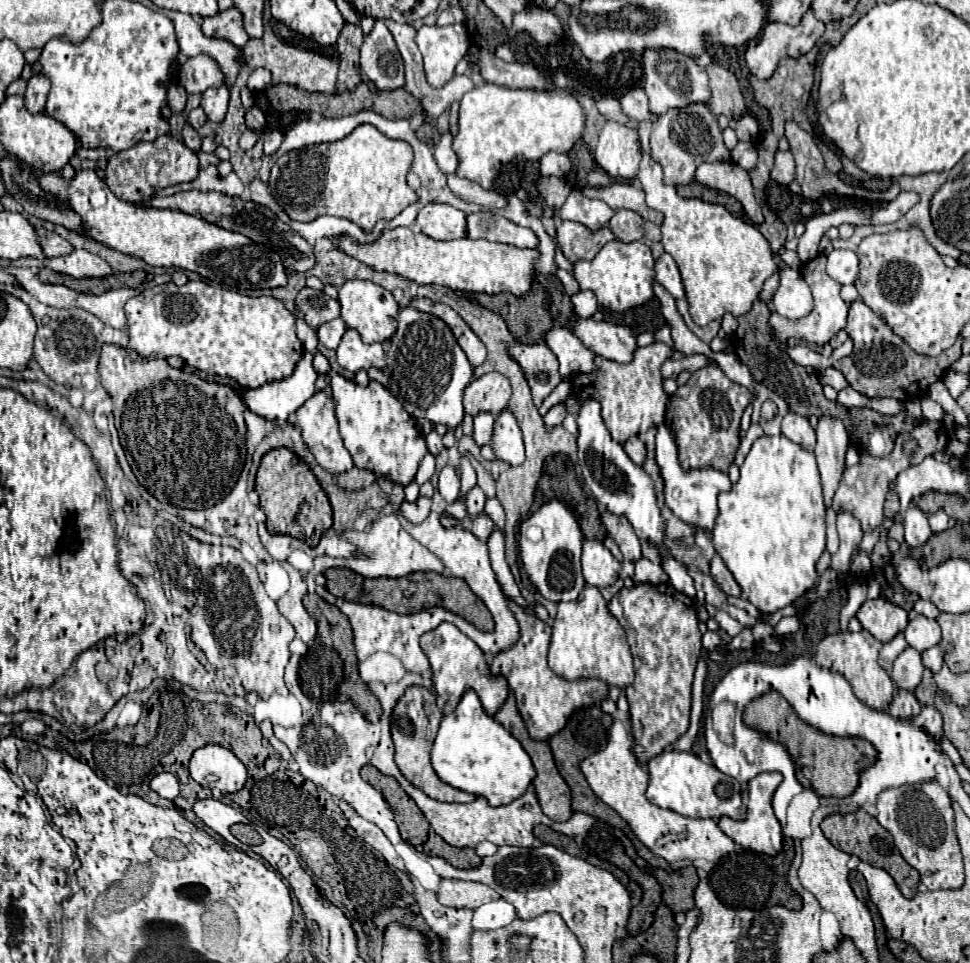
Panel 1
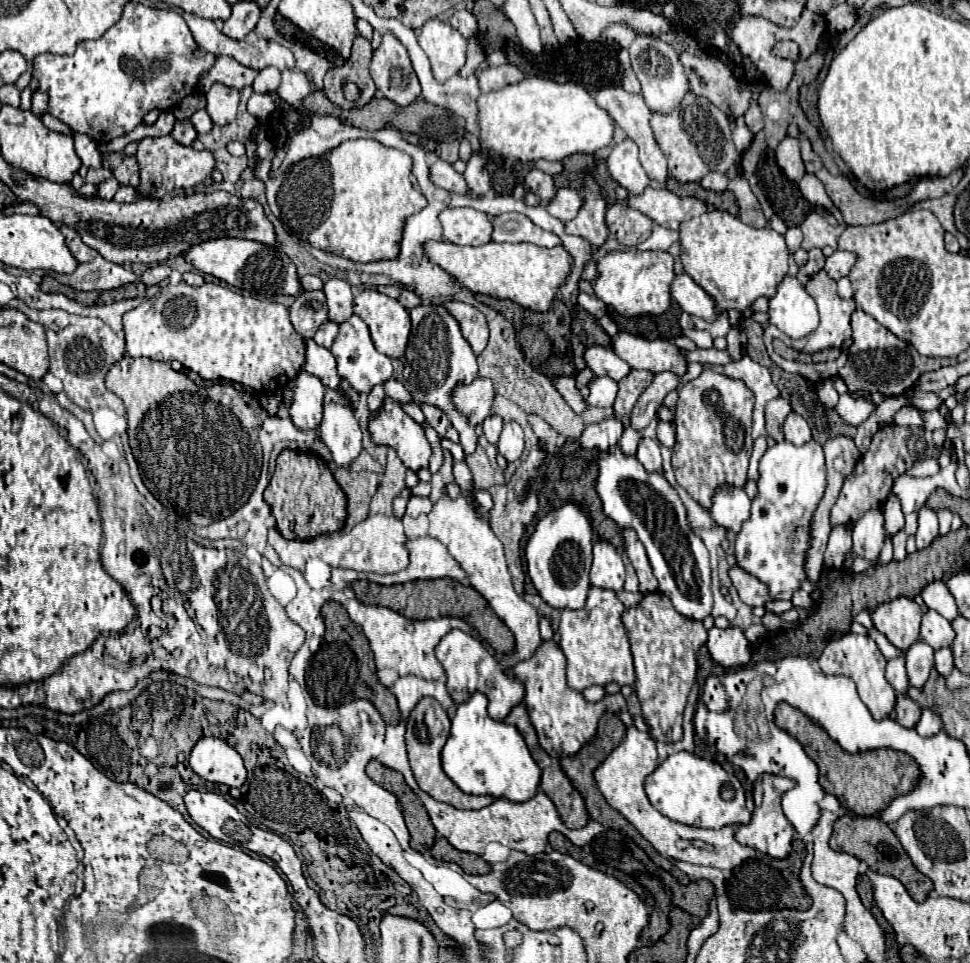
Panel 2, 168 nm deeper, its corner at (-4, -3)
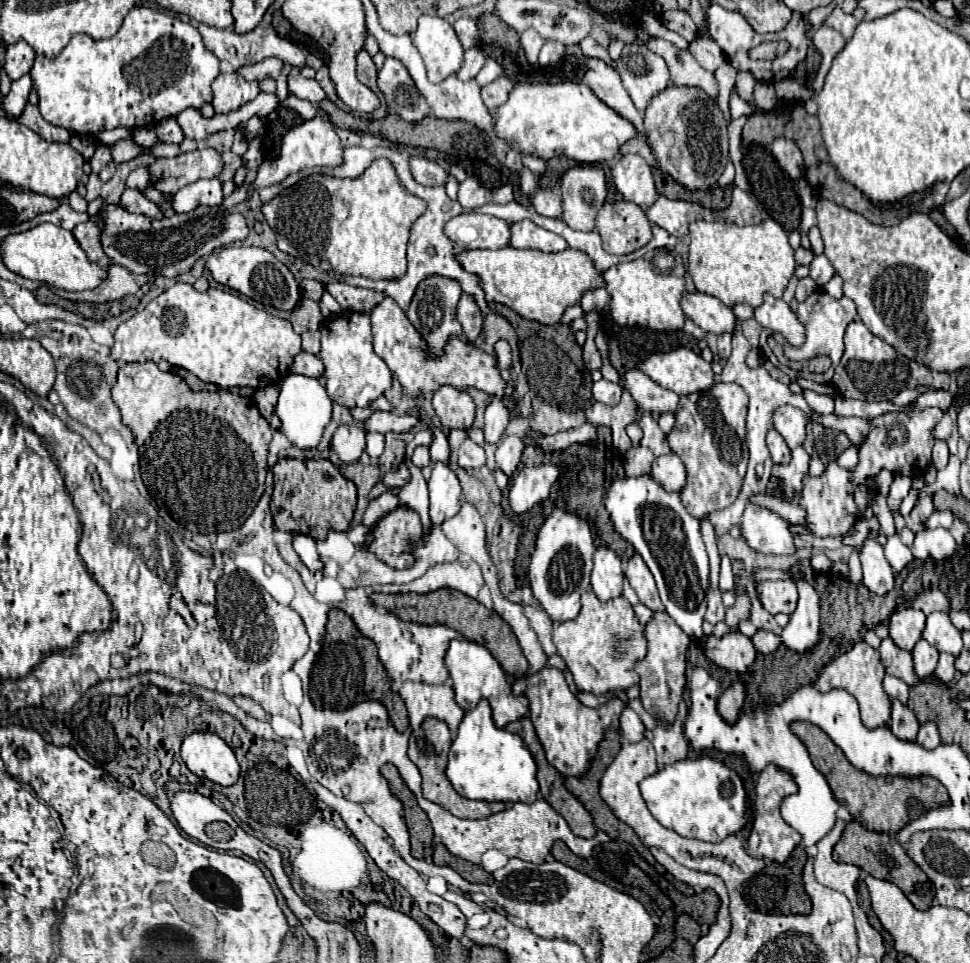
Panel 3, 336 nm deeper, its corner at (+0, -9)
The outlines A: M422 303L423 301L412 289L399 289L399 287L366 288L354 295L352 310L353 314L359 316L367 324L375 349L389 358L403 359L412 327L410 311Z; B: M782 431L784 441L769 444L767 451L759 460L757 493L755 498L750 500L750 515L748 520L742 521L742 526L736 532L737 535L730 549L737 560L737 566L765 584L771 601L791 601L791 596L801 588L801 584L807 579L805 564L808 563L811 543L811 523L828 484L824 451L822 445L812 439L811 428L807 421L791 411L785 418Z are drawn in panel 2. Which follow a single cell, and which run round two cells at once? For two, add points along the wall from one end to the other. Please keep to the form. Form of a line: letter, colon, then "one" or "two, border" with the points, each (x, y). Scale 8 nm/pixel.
A: two, border (376, 288), (382, 293), (395, 298), (409, 311)
B: two, border (812, 439), (800, 445), (784, 441)

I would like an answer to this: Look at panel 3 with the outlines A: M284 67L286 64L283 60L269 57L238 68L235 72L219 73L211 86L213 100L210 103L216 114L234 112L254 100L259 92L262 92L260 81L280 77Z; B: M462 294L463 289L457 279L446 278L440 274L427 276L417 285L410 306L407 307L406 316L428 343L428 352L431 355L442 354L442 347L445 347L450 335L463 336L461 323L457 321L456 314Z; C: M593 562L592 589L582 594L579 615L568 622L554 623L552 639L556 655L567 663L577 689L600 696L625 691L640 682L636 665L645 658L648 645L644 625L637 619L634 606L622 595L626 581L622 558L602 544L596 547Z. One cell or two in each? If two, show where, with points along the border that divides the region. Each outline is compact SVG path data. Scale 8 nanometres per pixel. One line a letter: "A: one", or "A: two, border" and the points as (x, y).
A: two, border (236, 70), (247, 80), (256, 79), (259, 81)
B: one
C: two, border (592, 589), (603, 601), (622, 595)

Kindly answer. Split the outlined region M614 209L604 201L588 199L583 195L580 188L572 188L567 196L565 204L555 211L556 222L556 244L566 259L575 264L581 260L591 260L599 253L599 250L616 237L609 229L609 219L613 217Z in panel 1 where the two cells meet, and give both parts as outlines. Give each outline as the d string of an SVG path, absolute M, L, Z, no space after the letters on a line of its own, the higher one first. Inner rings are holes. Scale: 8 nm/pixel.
M572 188L565 204L555 211L557 220L569 220L582 223L586 228L595 230L609 224L614 209L604 201L588 199L580 188Z
M557 220L556 244L566 259L575 264L581 260L591 260L599 250L616 237L608 224L600 229L589 229L576 221Z

